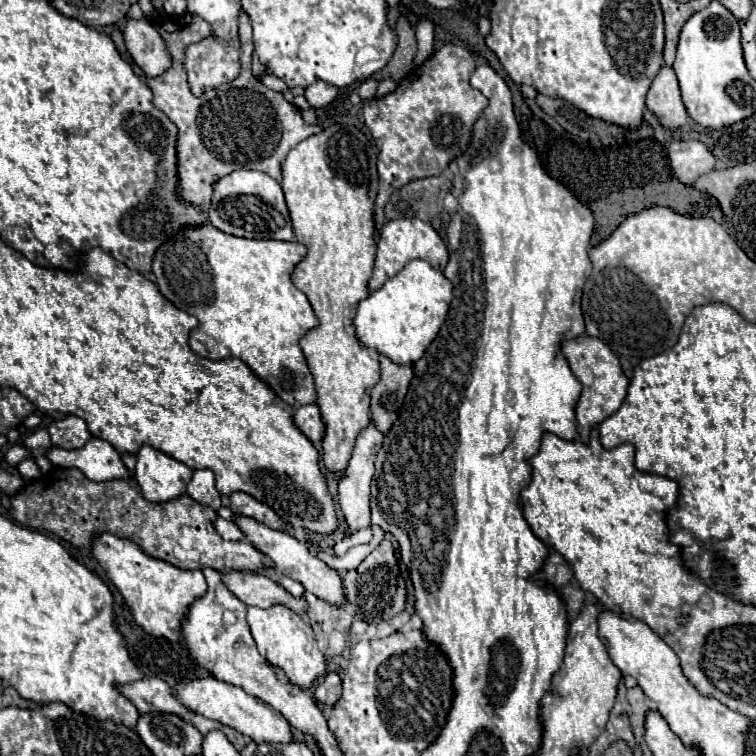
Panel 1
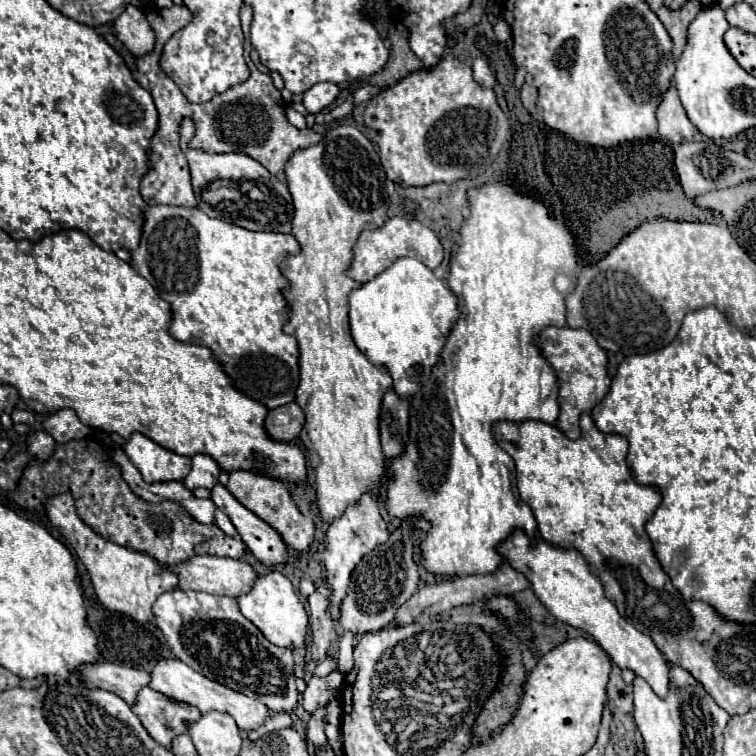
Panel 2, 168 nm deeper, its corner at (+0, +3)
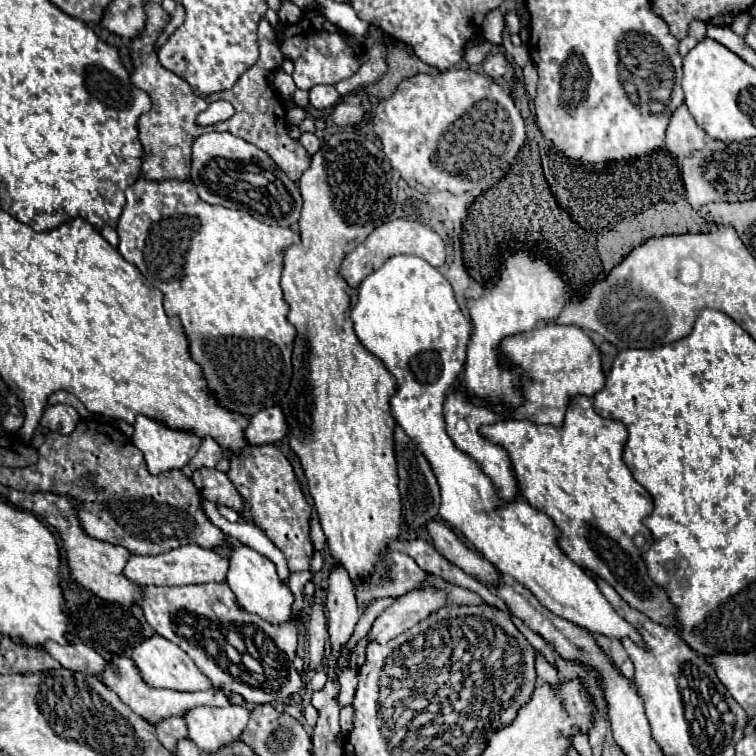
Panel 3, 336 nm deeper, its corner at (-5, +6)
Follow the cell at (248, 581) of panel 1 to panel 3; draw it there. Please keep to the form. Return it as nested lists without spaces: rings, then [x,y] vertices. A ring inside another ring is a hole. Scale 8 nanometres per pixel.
[[[179,546],[167,554],[159,556],[131,556],[123,568],[123,574],[137,586],[157,584],[157,586],[183,586],[183,584],[205,584],[205,582],[223,582],[227,576],[229,562],[215,550],[201,546]]]

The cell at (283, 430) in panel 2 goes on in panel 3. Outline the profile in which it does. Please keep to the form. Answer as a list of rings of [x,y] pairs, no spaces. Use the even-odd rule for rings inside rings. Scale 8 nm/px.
[[[271,406],[267,410],[259,410],[249,418],[245,428],[247,444],[273,444],[279,442],[287,434],[287,422],[279,406]]]

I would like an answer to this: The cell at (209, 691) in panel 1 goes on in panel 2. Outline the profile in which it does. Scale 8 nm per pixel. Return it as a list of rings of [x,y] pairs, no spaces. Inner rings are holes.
[[[162,659],[154,665],[154,671],[150,673],[152,675],[152,681],[150,681],[150,687],[174,701],[180,701],[180,703],[188,703],[188,705],[194,705],[200,709],[202,715],[206,715],[208,711],[222,711],[222,713],[228,713],[234,717],[236,725],[244,731],[252,731],[252,729],[258,729],[260,725],[264,725],[264,721],[270,717],[270,711],[266,709],[266,705],[262,705],[262,701],[254,699],[254,697],[246,697],[244,693],[238,693],[218,681],[212,681],[208,677],[204,677],[202,673],[194,671],[190,665],[178,661],[178,659]]]

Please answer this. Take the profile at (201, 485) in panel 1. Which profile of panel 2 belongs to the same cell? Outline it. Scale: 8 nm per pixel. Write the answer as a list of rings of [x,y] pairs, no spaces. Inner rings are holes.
[[[194,455],[192,457],[192,471],[184,479],[184,485],[190,491],[194,491],[198,487],[212,489],[218,483],[218,475],[220,475],[220,467],[218,467],[218,463],[212,457],[208,457],[208,455]]]

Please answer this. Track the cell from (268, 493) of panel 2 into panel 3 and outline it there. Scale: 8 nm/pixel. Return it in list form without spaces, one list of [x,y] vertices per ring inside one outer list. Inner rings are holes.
[[[275,444],[267,446],[245,446],[239,454],[233,454],[231,468],[227,472],[229,480],[243,498],[241,518],[247,524],[261,528],[271,542],[285,554],[291,572],[309,570],[309,560],[313,556],[313,542],[309,538],[309,516],[311,506],[307,504],[301,486],[289,460]]]

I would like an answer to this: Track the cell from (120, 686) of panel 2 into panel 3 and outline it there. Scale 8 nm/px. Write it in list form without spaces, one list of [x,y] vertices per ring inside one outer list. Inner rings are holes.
[[[43,642],[43,650],[49,652],[55,660],[59,660],[63,668],[73,672],[83,670],[87,674],[99,674],[107,666],[107,660],[99,656],[93,648],[85,646],[83,642],[67,642],[67,644]]]

